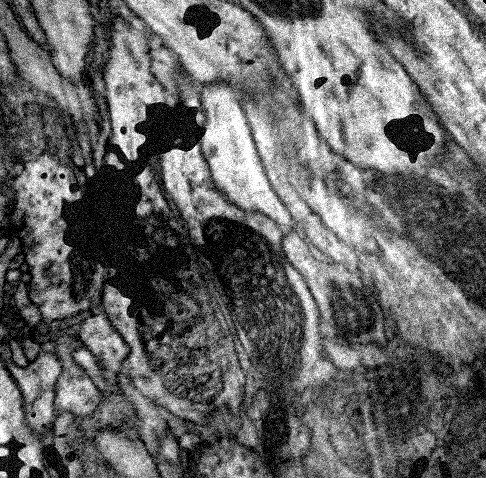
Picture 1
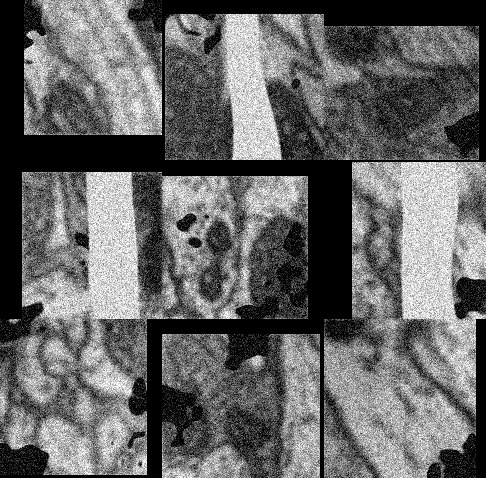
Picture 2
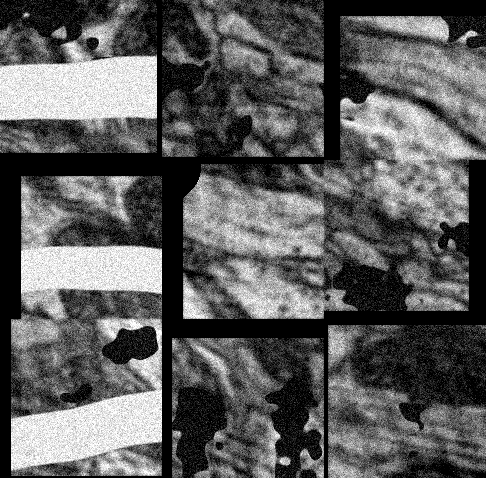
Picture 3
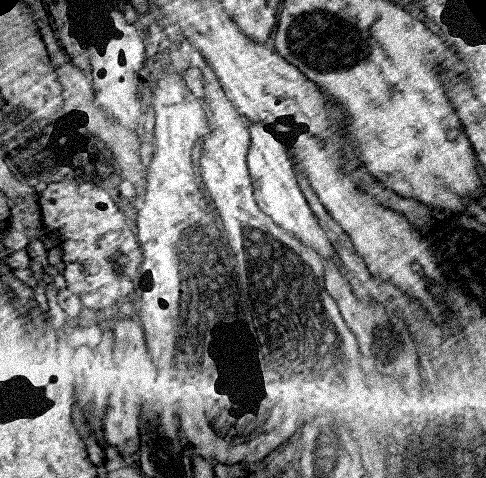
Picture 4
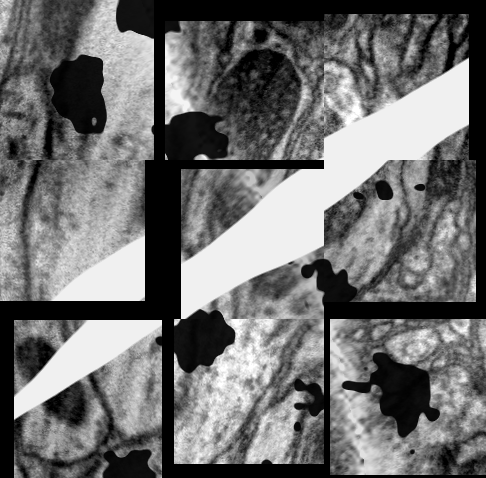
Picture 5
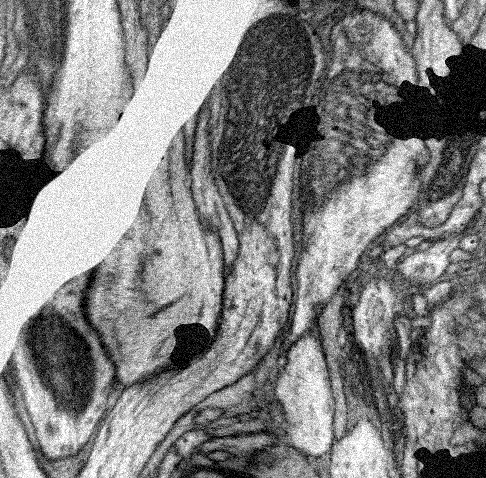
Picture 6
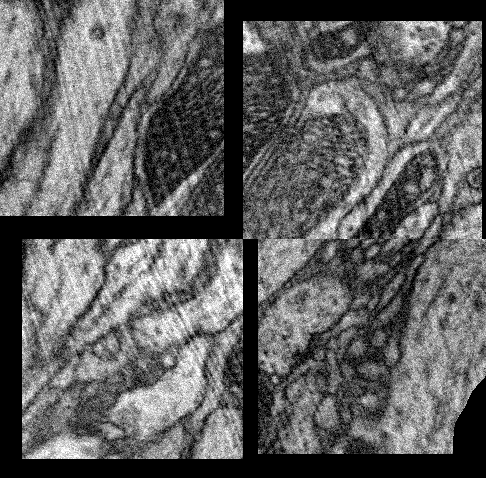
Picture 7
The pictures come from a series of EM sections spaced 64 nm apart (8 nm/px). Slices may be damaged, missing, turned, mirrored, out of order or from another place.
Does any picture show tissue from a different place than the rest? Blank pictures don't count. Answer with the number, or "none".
none

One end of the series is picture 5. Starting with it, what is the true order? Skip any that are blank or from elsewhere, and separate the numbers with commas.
5, 6, 7, 4, 1, 3, 2

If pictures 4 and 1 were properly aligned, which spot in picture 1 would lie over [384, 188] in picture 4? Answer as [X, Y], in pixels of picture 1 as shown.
[354, 169]

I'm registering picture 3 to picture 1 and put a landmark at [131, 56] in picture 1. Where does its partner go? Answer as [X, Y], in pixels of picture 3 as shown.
[260, 287]

